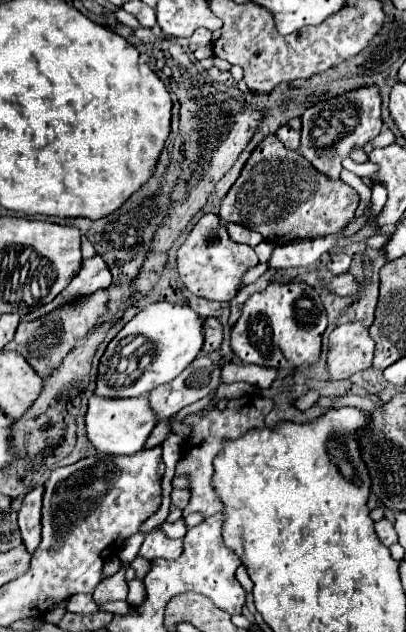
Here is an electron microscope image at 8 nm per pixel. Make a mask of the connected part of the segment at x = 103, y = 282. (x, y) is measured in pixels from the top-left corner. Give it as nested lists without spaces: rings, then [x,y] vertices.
[[[95,255],[93,259],[83,261],[83,269],[79,271],[79,275],[63,289],[61,297],[57,297],[57,301],[51,301],[49,305],[45,305],[45,309],[39,309],[39,313],[29,313],[23,317],[23,321],[33,321],[37,317],[43,317],[45,313],[51,313],[53,309],[67,305],[79,297],[87,297],[89,293],[95,293],[97,289],[107,289],[111,285],[111,273],[105,267],[103,259],[99,255]]]

